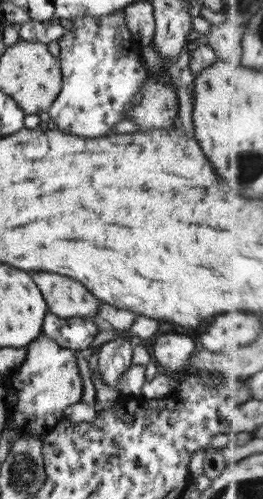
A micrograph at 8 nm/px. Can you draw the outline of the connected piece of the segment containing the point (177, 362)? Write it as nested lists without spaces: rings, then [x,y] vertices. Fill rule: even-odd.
[[[158,333],[153,343],[153,357],[167,371],[181,371],[199,349],[199,342],[187,335]]]

